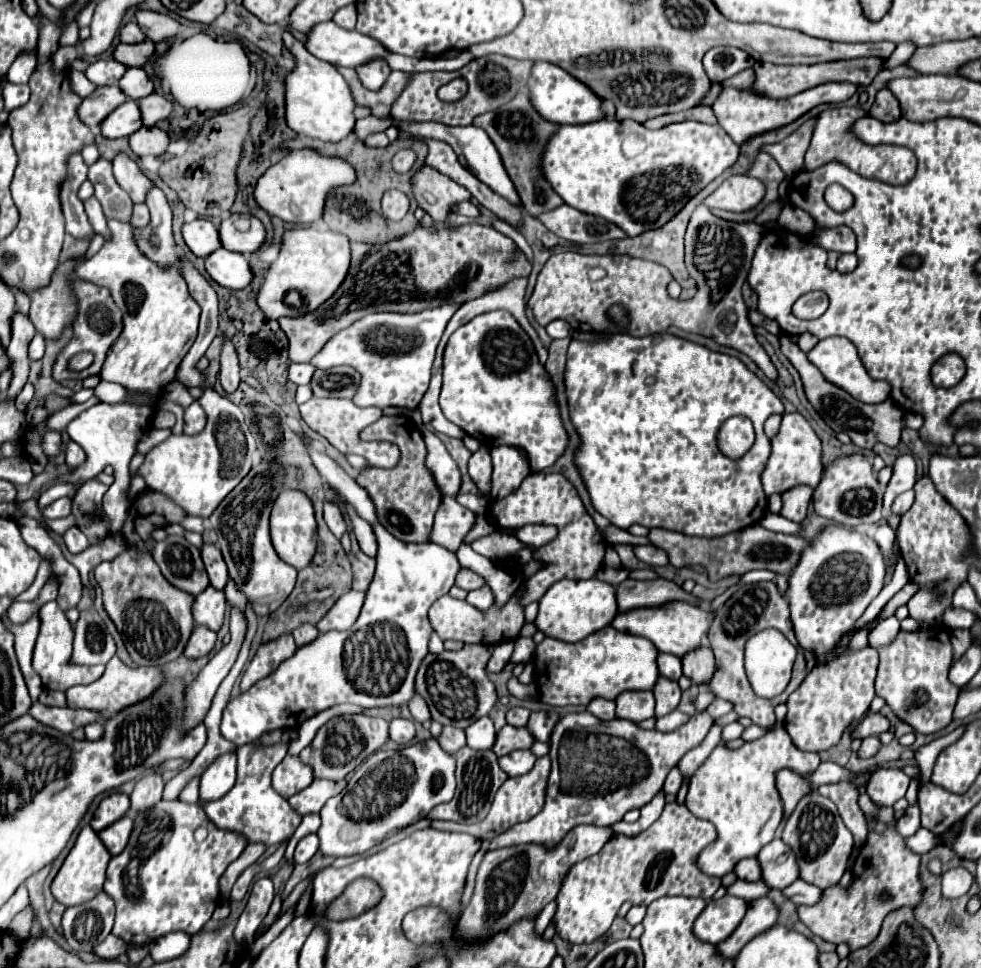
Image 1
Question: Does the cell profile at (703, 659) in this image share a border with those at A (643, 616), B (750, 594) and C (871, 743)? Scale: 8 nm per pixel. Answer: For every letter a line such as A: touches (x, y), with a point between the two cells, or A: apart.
A: touches (692, 649)
B: touches (714, 663)
C: apart

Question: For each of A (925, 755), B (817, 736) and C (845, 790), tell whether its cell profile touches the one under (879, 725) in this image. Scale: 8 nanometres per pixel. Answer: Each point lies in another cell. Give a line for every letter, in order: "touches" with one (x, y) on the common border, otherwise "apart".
A: apart
B: touches (859, 720)
C: apart

